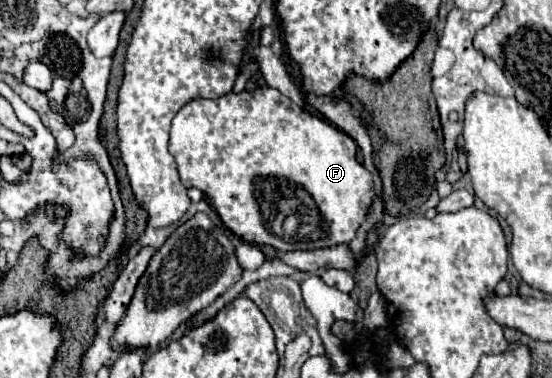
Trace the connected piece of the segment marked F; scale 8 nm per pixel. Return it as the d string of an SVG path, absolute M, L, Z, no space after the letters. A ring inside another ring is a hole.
M258 86L254 90L242 90L240 94L230 92L230 94L224 94L220 98L194 98L194 100L186 102L186 106L182 106L182 110L178 110L178 114L172 118L170 154L176 158L176 164L180 168L182 184L186 188L192 188L192 186L200 188L206 194L206 198L212 204L212 208L222 218L222 222L236 236L240 236L244 242L250 242L250 244L274 246L280 252L288 252L288 250L316 250L316 248L328 248L328 246L350 242L354 238L358 226L364 222L366 212L368 212L368 208L372 204L372 196L374 196L374 192L372 192L372 176L356 160L356 142L348 134L344 134L342 130L332 126L330 122L320 120L316 116L310 116L306 110L302 110L290 98L286 98L276 88L270 88L270 86Z

